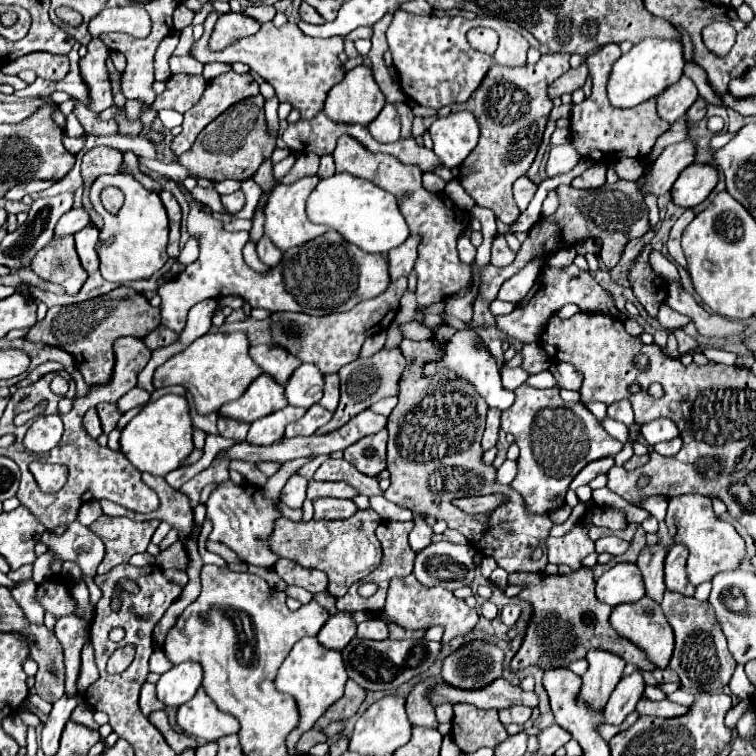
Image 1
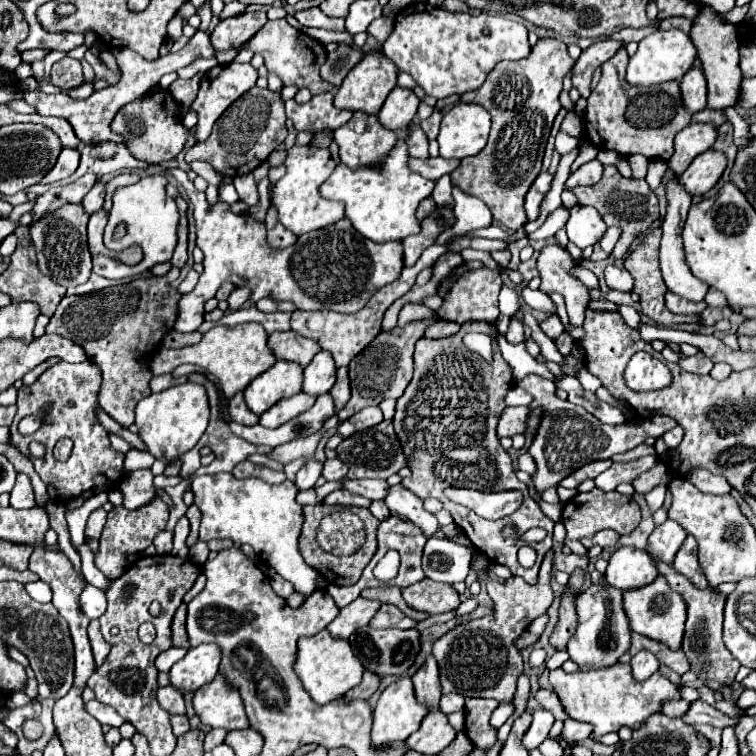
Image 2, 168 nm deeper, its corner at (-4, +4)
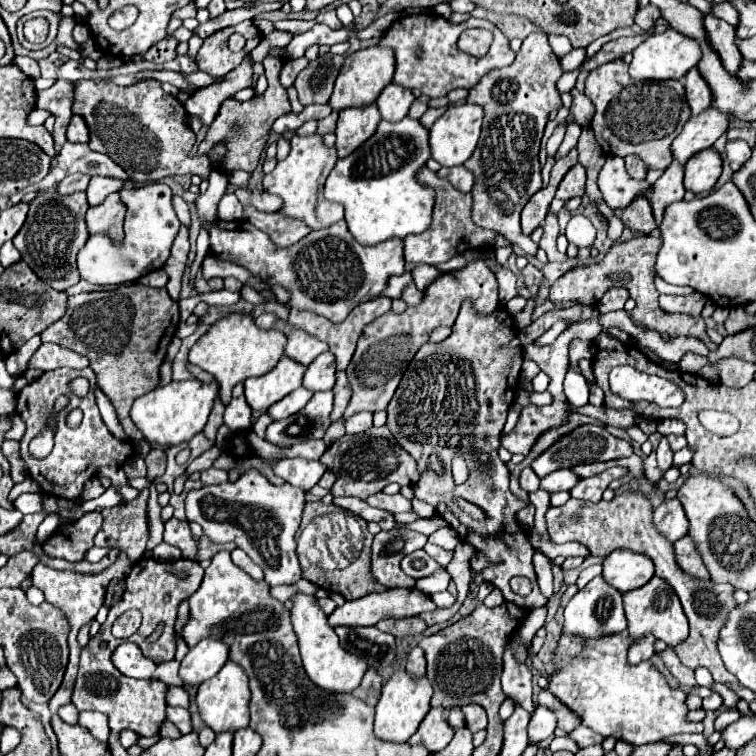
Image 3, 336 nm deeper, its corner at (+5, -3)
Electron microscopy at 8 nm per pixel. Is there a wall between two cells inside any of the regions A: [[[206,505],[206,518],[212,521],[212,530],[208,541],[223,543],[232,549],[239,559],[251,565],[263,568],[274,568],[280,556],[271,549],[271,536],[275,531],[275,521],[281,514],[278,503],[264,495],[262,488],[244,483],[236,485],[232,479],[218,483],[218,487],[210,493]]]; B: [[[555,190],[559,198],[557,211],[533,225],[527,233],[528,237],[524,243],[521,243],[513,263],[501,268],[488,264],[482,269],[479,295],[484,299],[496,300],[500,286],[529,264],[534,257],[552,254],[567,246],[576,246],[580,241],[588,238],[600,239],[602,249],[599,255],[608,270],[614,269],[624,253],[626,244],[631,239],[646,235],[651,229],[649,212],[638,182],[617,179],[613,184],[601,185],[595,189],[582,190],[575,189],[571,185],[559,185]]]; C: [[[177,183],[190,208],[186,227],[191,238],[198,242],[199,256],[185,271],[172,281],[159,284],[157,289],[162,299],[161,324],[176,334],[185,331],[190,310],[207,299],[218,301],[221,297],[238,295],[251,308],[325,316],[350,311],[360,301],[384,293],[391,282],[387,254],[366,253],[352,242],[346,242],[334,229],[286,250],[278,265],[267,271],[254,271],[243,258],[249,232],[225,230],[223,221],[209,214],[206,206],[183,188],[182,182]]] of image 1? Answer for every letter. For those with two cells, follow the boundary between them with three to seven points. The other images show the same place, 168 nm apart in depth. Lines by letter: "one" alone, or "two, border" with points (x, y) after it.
A: one
B: one
C: one

